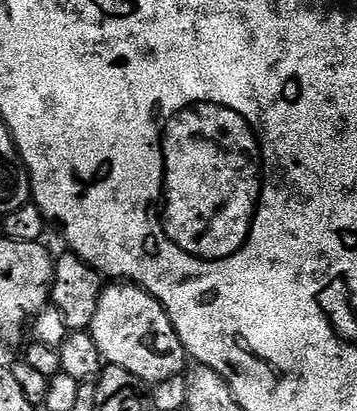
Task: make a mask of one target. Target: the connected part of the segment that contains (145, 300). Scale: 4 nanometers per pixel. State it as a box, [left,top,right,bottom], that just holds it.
[90,281,186,385]

